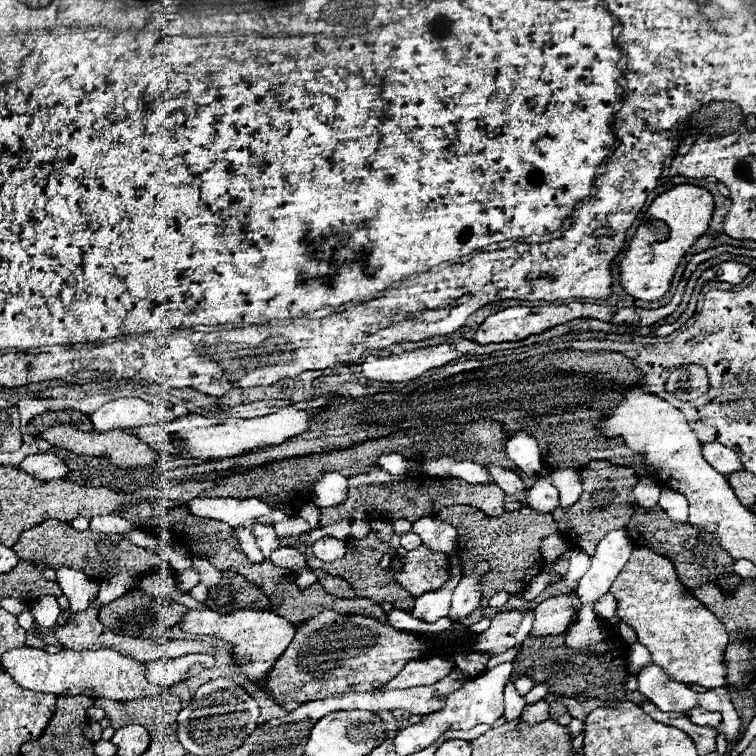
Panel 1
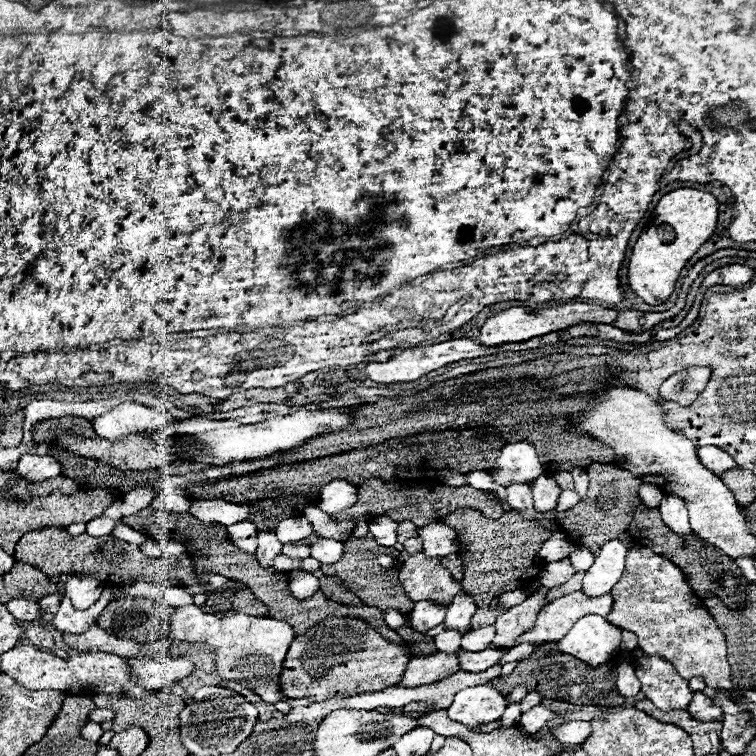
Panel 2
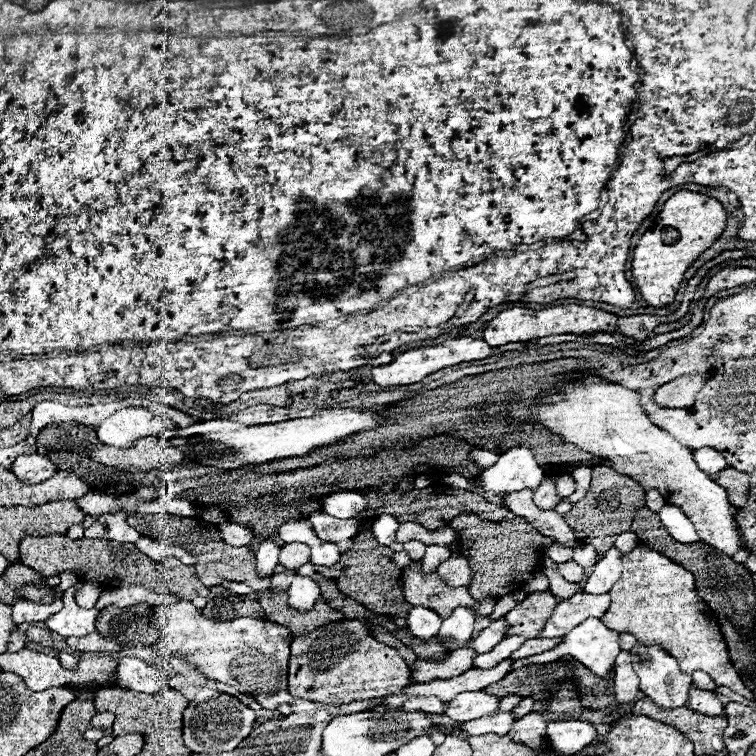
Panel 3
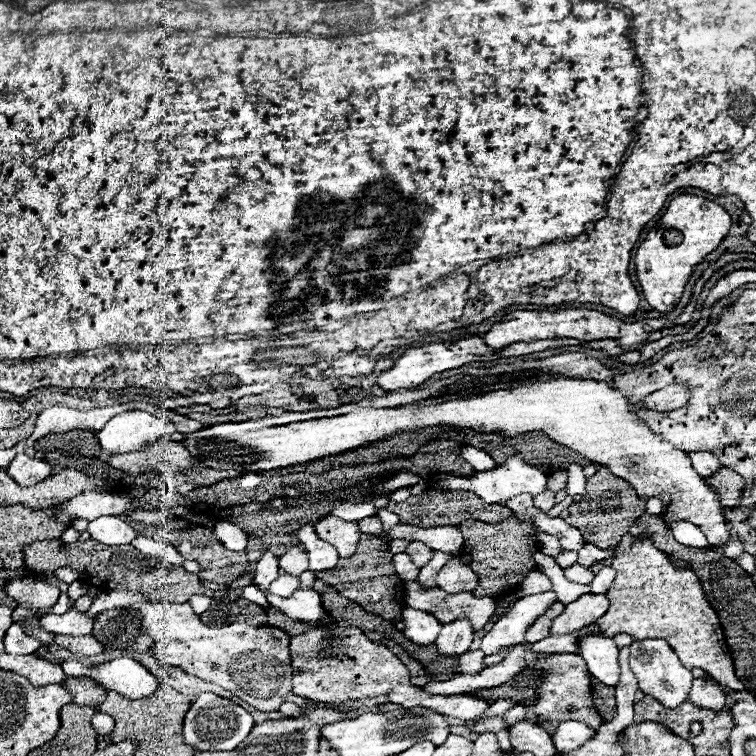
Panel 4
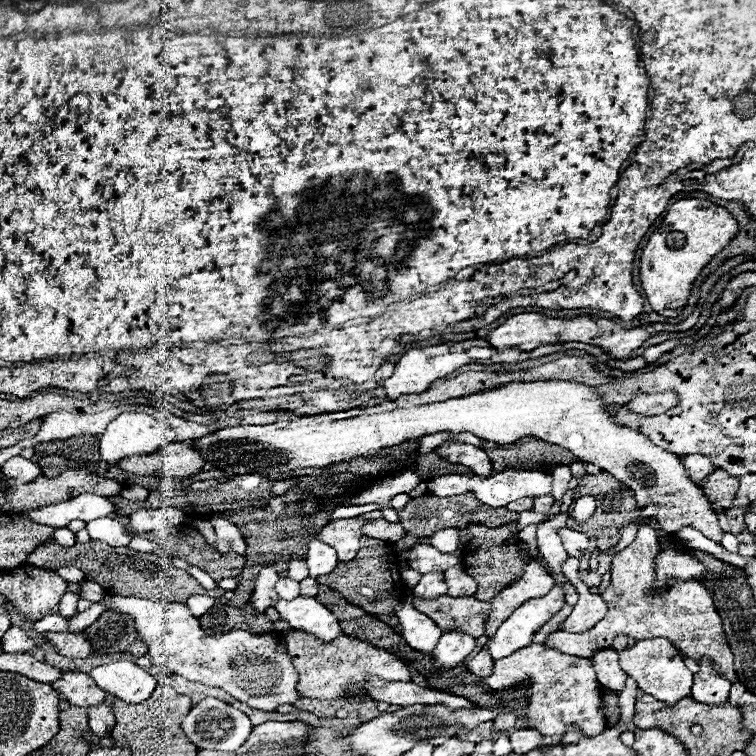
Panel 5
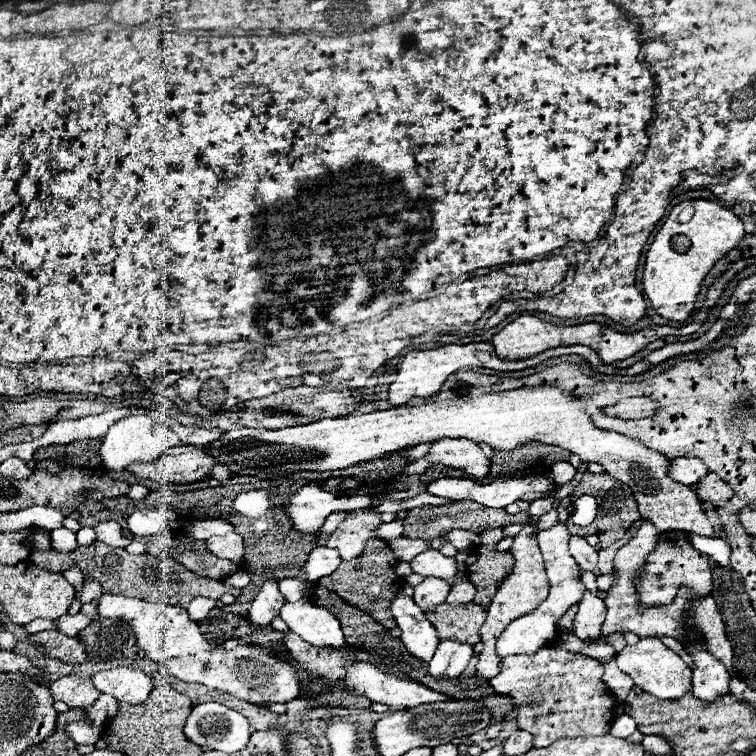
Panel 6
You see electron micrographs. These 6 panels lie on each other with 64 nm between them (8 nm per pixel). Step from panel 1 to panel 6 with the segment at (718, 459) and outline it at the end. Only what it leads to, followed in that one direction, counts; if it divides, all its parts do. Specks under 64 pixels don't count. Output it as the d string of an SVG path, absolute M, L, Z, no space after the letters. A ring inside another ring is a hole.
M700 458L672 460L672 478L676 478L678 482L688 482L692 486L692 484L700 482L700 478L704 478L704 474L708 474L708 468Z

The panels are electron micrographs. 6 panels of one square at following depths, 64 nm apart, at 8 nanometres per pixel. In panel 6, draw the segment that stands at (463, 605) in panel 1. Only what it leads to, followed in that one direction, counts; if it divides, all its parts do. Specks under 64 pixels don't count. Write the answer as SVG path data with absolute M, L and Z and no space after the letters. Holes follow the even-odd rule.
M442 640L428 664L434 678L458 678L472 658L472 644L460 640Z

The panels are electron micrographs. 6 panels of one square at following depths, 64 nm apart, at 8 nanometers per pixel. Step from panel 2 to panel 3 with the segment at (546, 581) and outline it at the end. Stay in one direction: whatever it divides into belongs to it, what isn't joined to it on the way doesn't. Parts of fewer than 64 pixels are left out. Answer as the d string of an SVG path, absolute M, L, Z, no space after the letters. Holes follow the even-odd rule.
M564 562L564 564L558 564L556 566L556 570L558 570L558 574L564 578L564 580L568 580L568 582L578 582L578 580L584 580L584 570L576 564L576 562Z

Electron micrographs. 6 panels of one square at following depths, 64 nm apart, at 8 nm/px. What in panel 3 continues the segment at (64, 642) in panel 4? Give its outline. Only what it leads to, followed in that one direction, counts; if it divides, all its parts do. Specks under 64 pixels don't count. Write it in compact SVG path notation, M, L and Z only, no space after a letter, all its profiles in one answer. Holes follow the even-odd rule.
M96 630L80 636L80 638L66 638L66 644L70 648L74 648L76 652L104 652L104 654L112 654L112 652L120 652L124 646L106 640L102 634L98 634Z

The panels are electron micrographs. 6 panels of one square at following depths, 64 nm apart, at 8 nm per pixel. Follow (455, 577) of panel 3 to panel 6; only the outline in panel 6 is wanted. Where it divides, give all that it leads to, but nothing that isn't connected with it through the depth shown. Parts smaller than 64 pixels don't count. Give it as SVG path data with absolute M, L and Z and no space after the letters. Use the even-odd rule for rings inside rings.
M458 570L458 574L456 574L456 582L452 584L452 590L450 590L446 602L454 602L454 606L456 606L456 604L460 604L460 602L468 602L468 600L472 602L474 596L476 596L476 588L474 588L474 584L464 576L464 572Z

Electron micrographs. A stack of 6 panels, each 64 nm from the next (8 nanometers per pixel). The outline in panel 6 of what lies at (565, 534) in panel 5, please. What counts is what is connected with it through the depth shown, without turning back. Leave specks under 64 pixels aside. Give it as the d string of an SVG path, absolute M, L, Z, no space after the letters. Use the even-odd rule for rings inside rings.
M570 536L568 544L570 544L570 554L582 566L582 570L594 570L598 562L598 552L594 550L594 546L590 546L582 536Z

